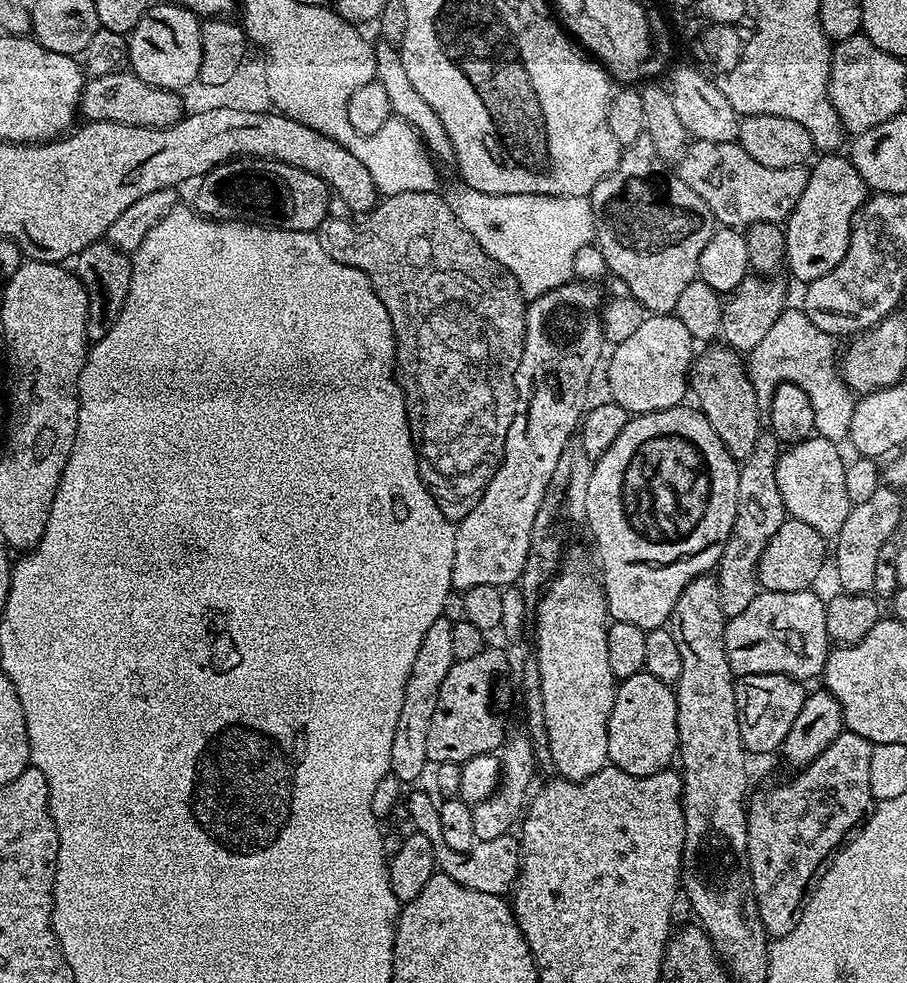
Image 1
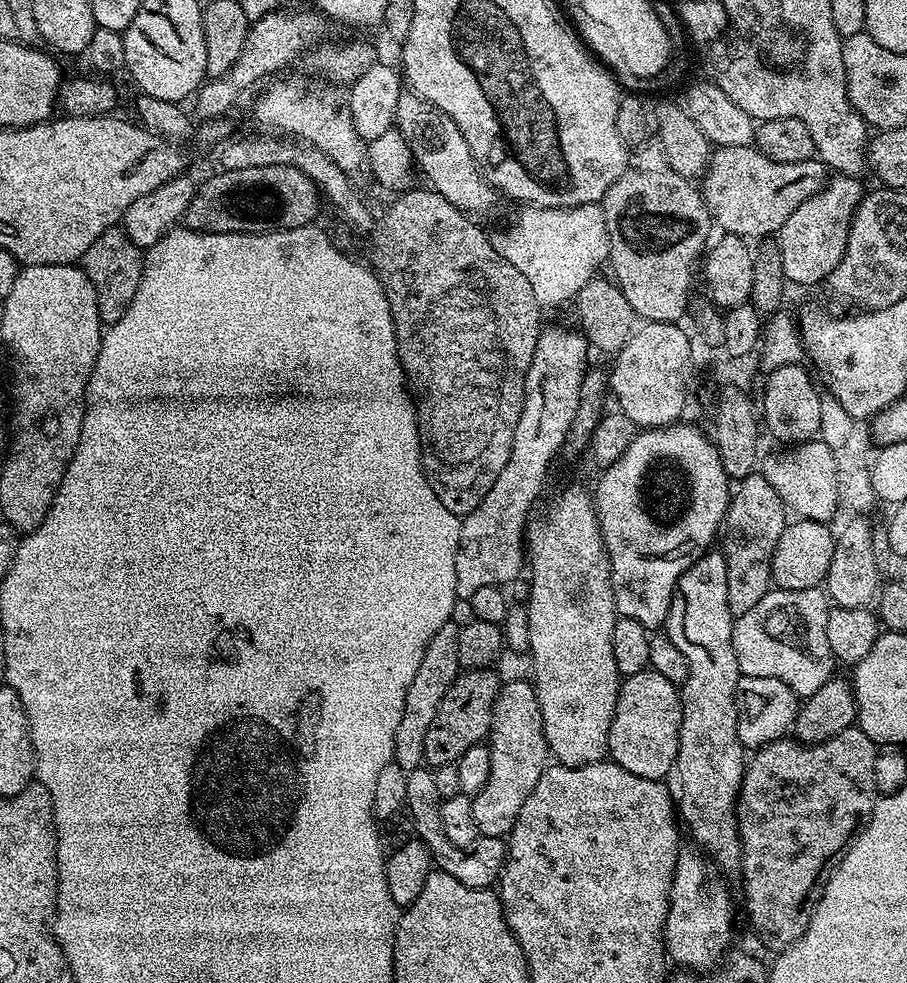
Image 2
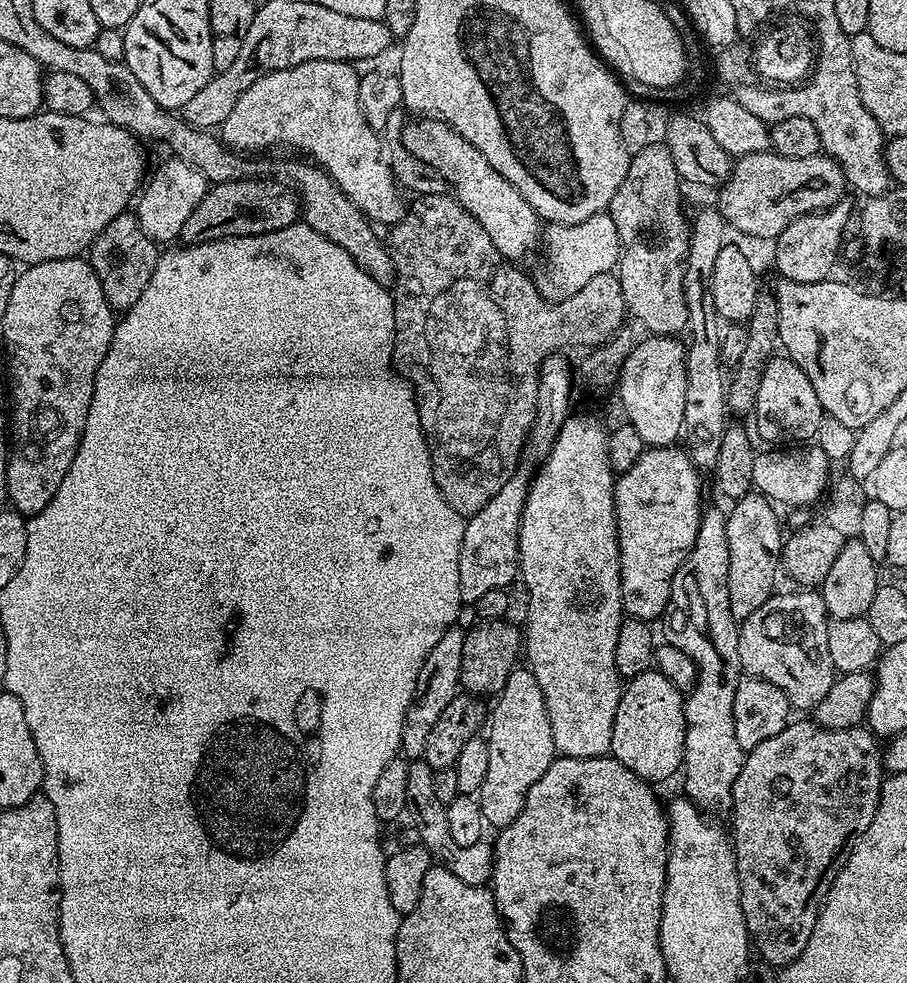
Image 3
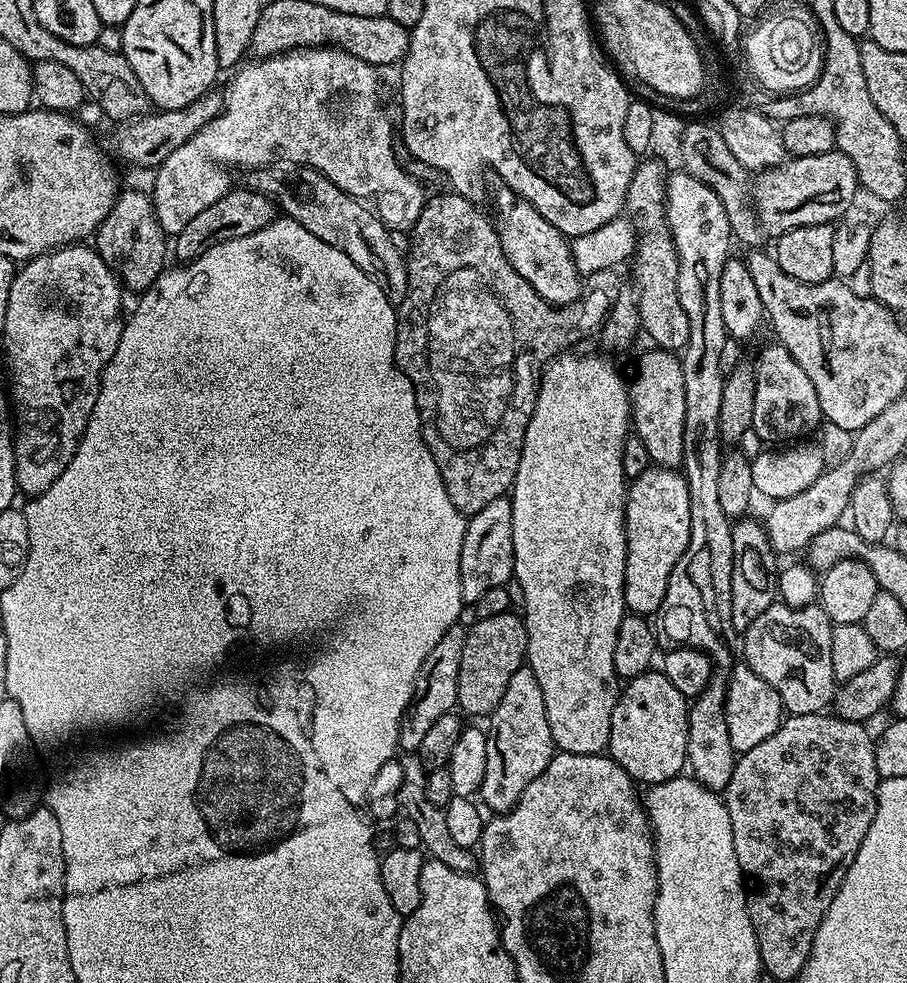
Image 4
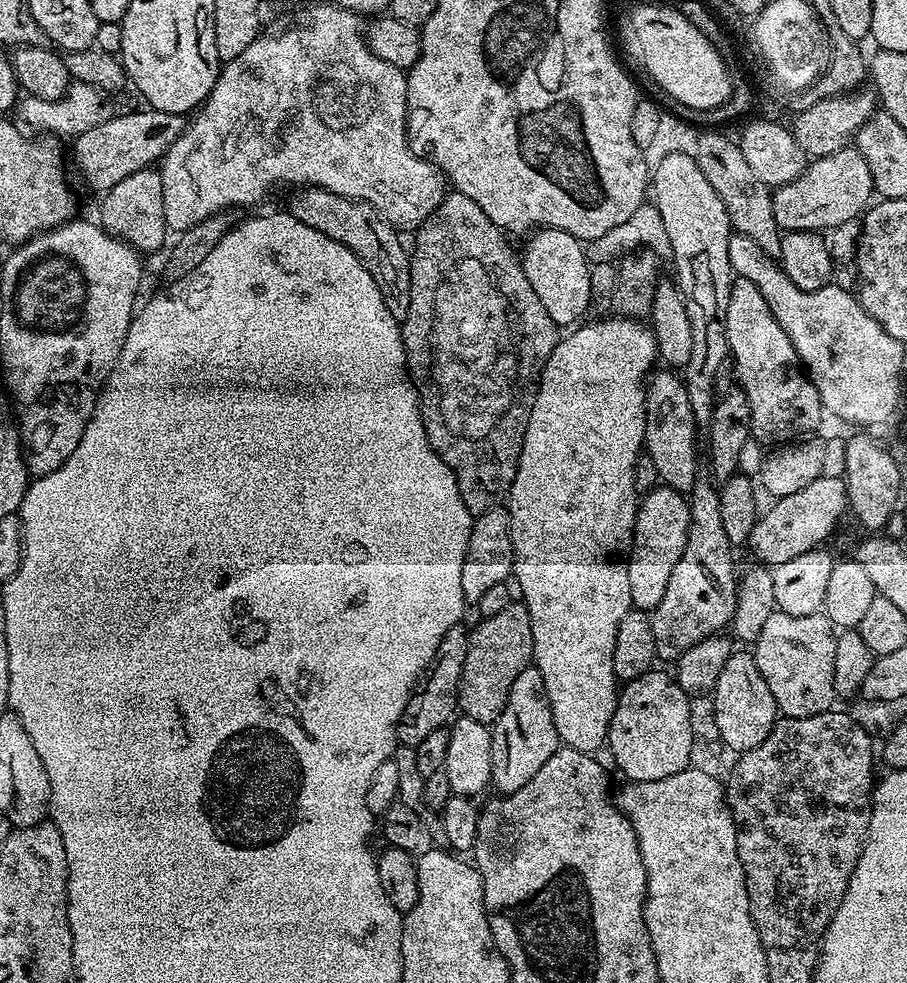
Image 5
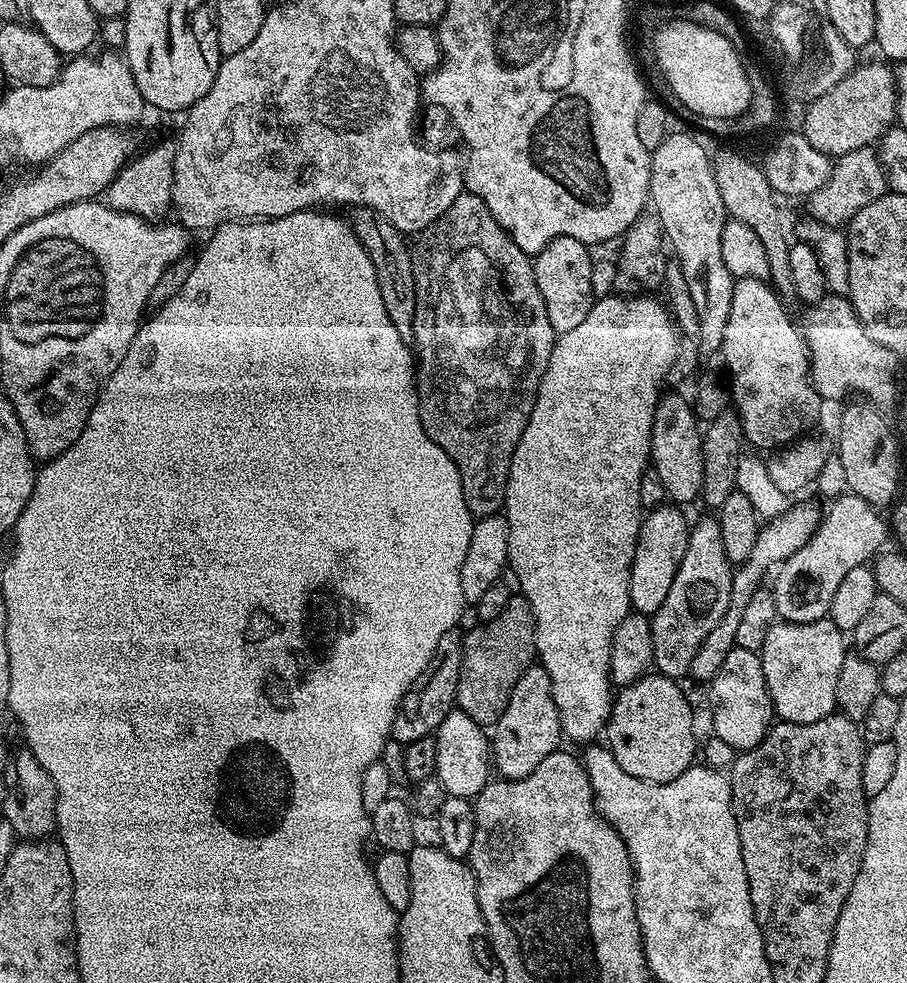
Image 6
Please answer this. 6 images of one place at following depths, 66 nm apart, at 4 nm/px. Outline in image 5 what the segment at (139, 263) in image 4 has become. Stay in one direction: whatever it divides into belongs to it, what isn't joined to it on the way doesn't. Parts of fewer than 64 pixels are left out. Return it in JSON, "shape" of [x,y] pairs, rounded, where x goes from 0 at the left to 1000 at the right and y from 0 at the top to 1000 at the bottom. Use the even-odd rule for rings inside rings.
{"shape":[[[171,170],[158,171],[143,181],[135,181],[130,189],[114,196],[108,227],[120,240],[128,240],[146,249],[151,256],[162,258],[180,253],[181,240],[186,239],[179,214],[179,181]]]}

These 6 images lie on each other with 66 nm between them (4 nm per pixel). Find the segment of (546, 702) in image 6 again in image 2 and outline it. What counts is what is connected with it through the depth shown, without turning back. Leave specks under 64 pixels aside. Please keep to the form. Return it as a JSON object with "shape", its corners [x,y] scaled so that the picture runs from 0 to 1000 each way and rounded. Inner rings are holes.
{"shape":[[[585,691],[552,695],[542,727],[540,787],[531,804],[520,810],[520,819],[529,850],[556,852],[563,846],[571,828],[576,828],[584,804],[593,800],[593,791],[598,791],[600,782],[605,780],[606,766],[600,750],[591,697]]]}

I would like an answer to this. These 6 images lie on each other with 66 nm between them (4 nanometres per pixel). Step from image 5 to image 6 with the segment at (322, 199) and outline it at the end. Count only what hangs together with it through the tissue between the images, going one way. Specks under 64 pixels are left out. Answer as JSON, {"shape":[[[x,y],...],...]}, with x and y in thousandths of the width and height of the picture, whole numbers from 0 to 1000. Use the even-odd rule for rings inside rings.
{"shape":[[[393,212],[386,220],[388,236],[404,254],[417,283],[417,295],[421,298],[421,307],[426,310],[426,319],[434,328],[434,336],[448,347],[453,347],[456,336],[456,315],[459,314],[459,292],[456,291],[456,271],[454,256],[445,249],[447,241],[421,218],[410,212]]]}

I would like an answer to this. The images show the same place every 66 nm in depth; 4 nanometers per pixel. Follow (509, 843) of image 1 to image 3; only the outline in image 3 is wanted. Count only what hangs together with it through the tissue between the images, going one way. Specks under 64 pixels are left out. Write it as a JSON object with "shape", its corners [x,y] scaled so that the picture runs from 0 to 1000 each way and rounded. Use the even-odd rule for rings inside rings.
{"shape":[[[459,771],[449,778],[448,812],[450,813],[449,825],[459,837],[459,846],[462,858],[476,871],[484,882],[496,885],[501,893],[509,893],[518,901],[534,901],[542,894],[542,873],[545,863],[541,858],[530,857],[523,861],[507,863],[501,852],[496,852],[496,840],[492,840],[492,821],[479,808],[479,783],[466,771]]]}

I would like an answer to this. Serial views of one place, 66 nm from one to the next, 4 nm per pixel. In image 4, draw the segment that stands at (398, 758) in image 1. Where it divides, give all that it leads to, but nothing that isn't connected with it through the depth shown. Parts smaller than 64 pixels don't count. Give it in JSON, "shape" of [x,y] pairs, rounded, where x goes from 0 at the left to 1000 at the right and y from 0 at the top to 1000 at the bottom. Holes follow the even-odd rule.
{"shape":[[[503,634],[492,641],[483,652],[483,657],[470,665],[470,673],[465,673],[465,682],[459,687],[459,707],[450,715],[445,729],[441,732],[441,761],[447,766],[462,766],[465,751],[470,751],[474,739],[483,734],[483,730],[495,727],[504,719],[503,703],[505,702],[505,678],[509,673],[509,657],[514,639],[510,634]]]}

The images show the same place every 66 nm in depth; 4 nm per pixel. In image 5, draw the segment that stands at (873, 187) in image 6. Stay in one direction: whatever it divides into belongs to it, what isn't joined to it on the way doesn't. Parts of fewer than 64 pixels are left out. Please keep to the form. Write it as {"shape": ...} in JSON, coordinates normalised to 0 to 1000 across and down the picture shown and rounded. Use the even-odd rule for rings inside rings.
{"shape":[[[932,149],[914,159],[899,160],[880,182],[854,192],[851,210],[861,234],[897,236],[943,225],[958,211],[963,199],[961,178],[955,163],[943,149]]]}

